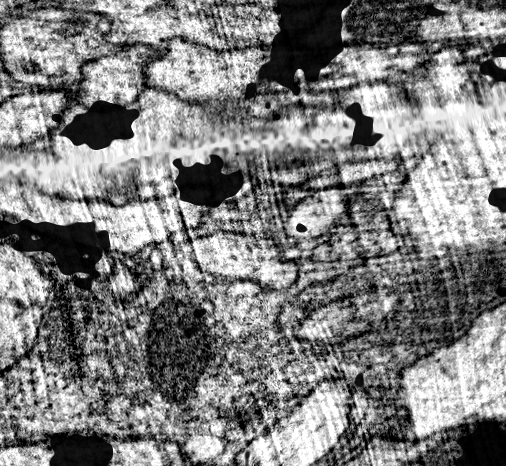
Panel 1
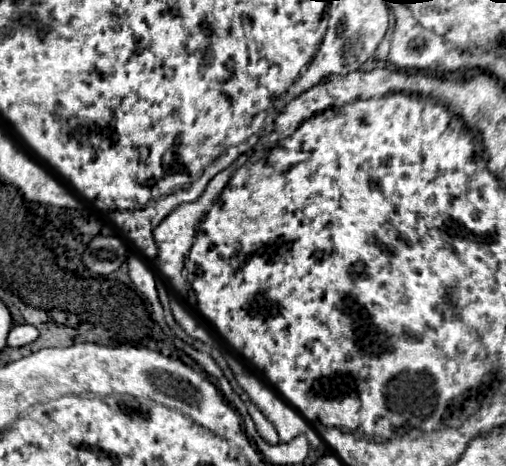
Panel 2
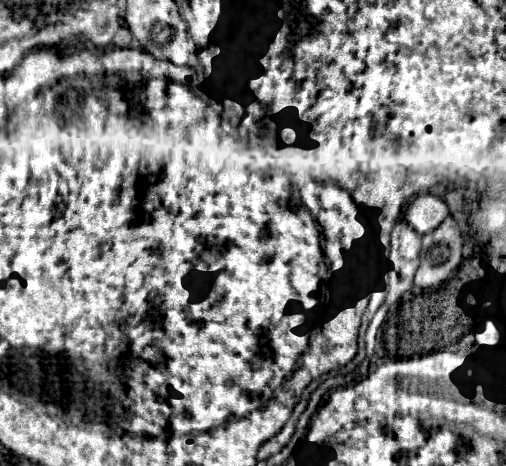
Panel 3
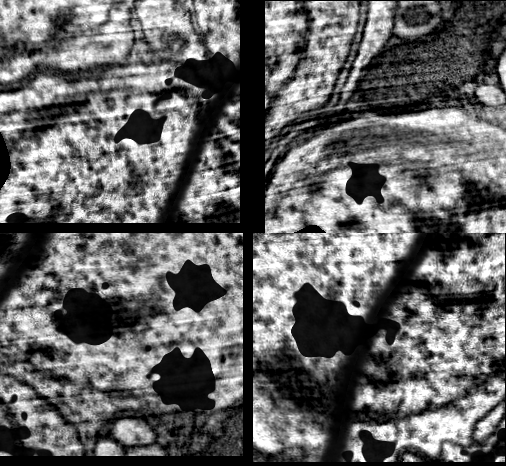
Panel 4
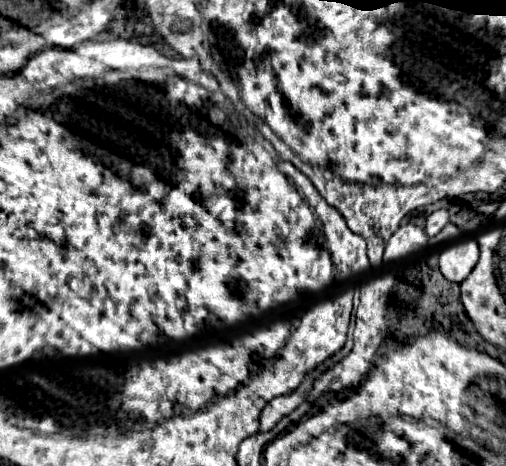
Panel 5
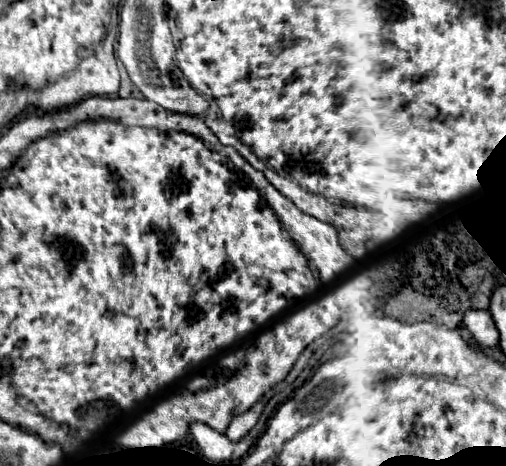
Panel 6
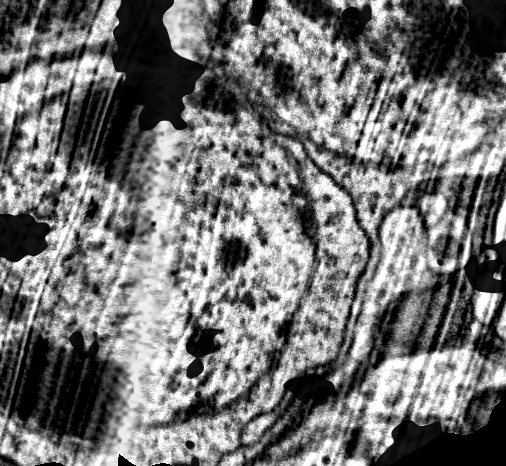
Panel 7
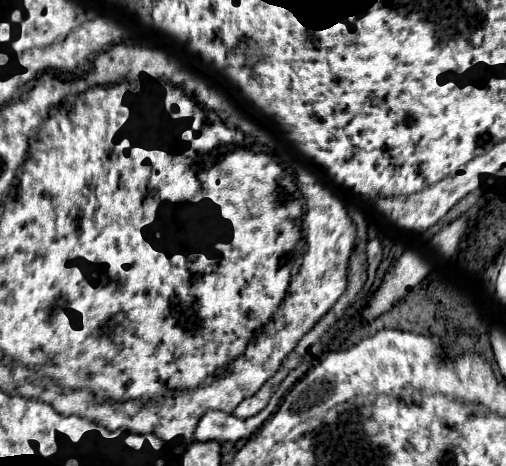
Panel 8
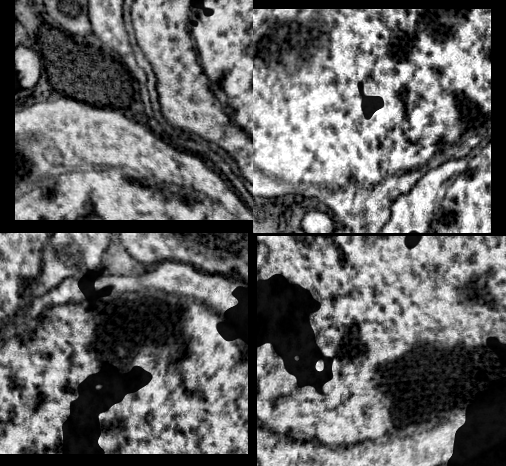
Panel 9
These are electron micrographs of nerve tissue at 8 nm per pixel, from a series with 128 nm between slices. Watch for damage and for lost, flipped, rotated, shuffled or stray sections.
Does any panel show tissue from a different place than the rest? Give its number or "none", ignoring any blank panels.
1

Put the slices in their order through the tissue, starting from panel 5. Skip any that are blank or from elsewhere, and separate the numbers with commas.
5, 7, 9, 3, 4, 2, 6, 8

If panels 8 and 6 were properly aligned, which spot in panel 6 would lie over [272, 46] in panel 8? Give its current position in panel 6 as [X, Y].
[313, 29]

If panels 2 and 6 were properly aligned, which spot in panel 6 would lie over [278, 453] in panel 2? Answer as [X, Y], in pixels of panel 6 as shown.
[232, 457]

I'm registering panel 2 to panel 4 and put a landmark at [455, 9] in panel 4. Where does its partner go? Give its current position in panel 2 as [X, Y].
[51, 250]

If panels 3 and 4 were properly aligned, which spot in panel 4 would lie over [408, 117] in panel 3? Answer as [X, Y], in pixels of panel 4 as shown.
[139, 320]

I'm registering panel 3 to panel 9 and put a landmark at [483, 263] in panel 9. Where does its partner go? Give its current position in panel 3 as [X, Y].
[32, 251]

